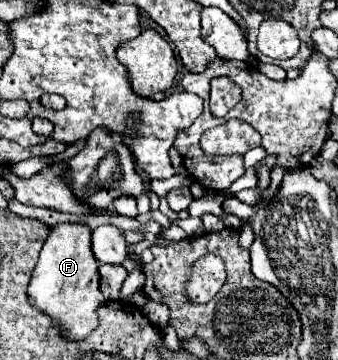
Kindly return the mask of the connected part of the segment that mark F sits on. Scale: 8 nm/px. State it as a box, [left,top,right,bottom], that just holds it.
[29,225,105,341]

